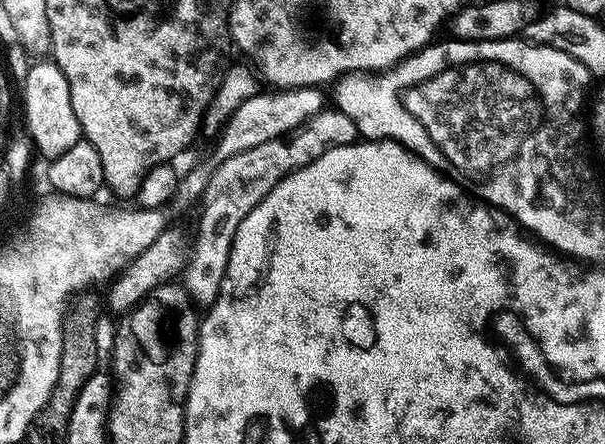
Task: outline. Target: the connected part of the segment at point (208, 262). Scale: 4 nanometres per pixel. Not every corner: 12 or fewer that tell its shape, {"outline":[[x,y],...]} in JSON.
{"outline":[[325,107],[285,136],[232,155],[210,176],[183,288],[215,303],[235,231],[284,177],[355,123]]}

